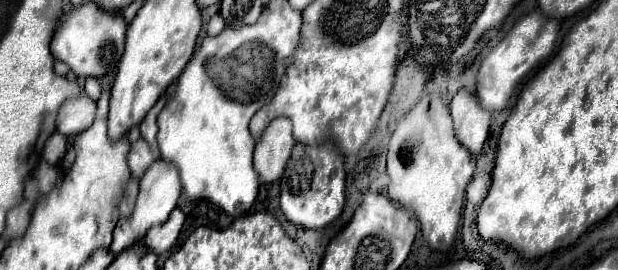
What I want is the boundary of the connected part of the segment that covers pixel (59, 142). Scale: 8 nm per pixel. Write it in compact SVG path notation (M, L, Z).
M53 132L51 138L45 142L45 150L43 150L43 158L49 162L49 164L59 164L65 156L65 150L67 150L67 136L59 134L59 132Z

